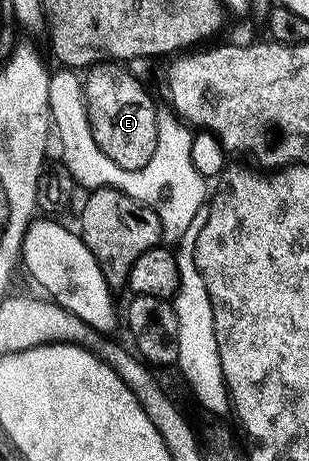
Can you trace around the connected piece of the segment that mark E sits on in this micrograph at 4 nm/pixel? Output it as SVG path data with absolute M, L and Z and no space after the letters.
M120 64L92 67L82 86L82 99L88 105L88 123L98 148L102 148L107 158L114 160L118 170L139 172L154 160L154 152L158 152L161 115L156 114L151 96L128 70L131 69Z

